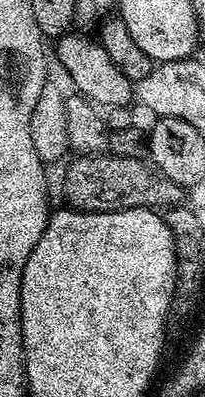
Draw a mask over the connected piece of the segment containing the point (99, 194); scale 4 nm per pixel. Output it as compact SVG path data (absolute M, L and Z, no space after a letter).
M112 155L76 156L65 173L66 204L84 213L139 208L168 209L180 206L184 188L158 175L145 161Z

